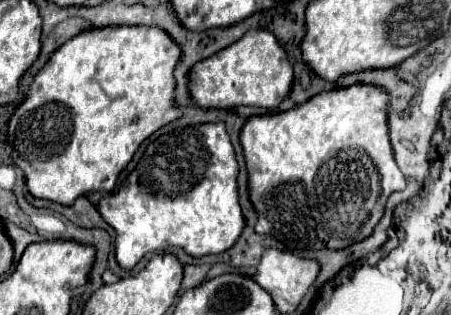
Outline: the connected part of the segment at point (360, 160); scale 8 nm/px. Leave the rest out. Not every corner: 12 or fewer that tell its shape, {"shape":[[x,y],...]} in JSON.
{"shape":[[374,84],[248,118],[256,232],[362,242],[406,178]]}

